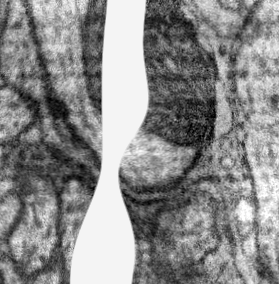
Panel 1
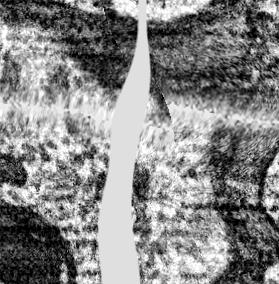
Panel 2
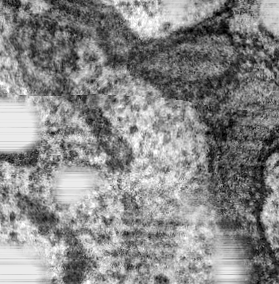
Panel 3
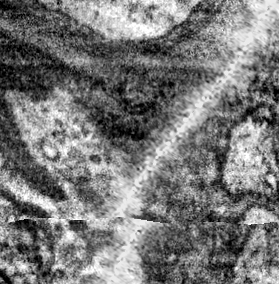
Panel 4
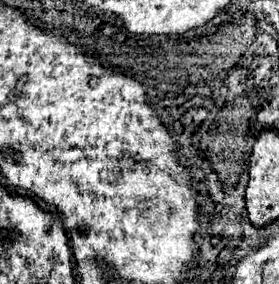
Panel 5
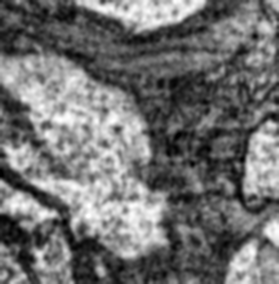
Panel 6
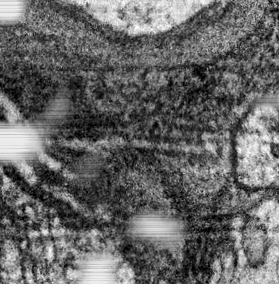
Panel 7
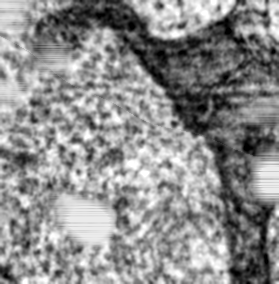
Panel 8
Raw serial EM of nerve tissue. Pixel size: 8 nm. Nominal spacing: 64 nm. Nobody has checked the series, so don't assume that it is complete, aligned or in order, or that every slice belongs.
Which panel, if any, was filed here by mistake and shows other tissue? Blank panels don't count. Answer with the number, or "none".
1

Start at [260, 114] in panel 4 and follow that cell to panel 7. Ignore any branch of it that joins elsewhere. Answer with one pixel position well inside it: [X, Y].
[261, 150]

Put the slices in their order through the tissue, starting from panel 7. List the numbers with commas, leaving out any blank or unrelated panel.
7, 4, 6, 5, 2, 3, 8

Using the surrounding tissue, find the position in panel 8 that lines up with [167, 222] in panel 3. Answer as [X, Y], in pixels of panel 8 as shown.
[169, 226]

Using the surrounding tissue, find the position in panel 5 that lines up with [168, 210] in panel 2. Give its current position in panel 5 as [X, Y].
[148, 191]

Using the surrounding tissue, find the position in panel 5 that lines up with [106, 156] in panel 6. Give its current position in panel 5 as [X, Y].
[101, 150]

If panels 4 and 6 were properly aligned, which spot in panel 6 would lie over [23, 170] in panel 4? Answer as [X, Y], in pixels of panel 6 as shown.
[43, 159]

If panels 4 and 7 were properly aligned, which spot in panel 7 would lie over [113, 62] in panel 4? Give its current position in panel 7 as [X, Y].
[132, 54]

